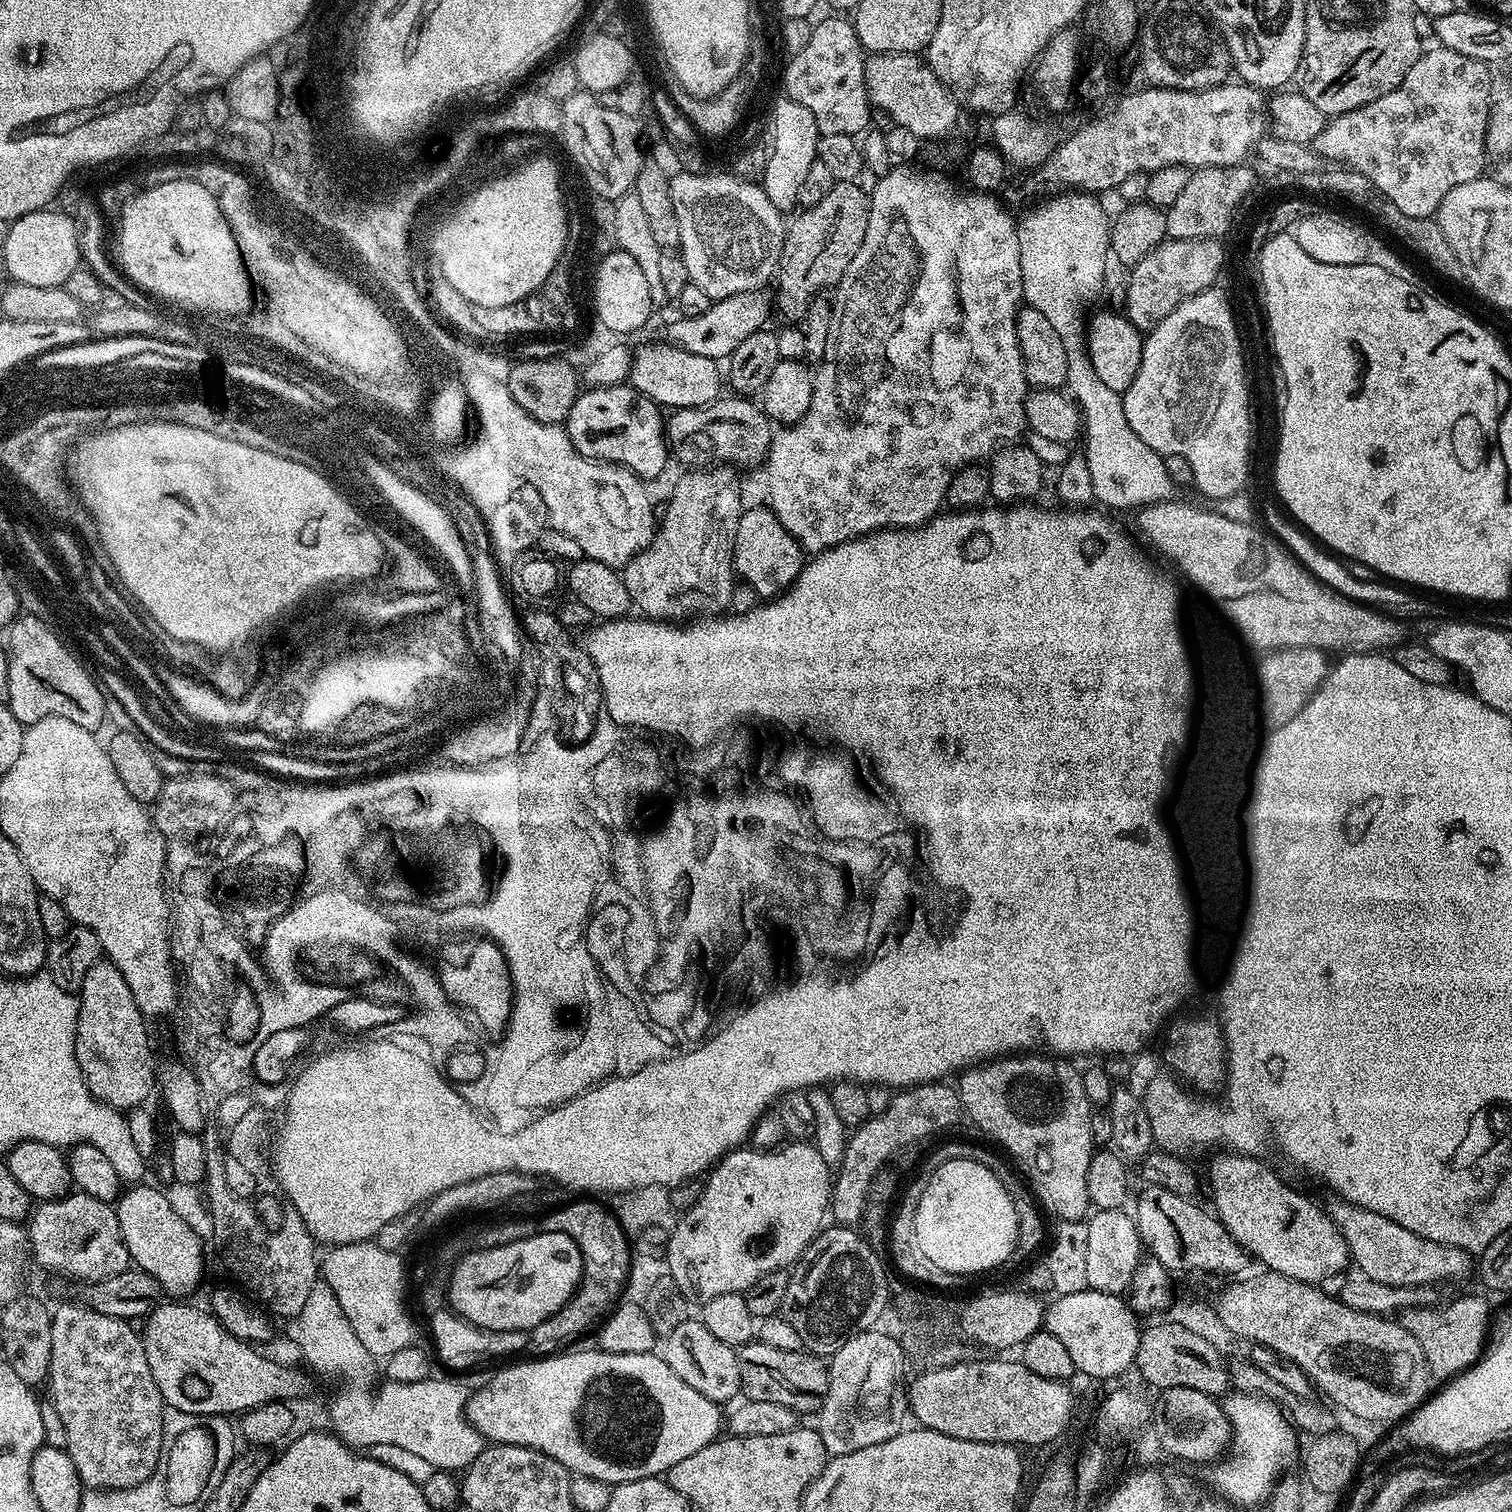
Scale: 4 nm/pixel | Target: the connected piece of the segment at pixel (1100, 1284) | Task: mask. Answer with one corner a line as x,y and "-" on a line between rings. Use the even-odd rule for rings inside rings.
1102,1208
1093,1211
1086,1220
1086,1282
1088,1287
1120,1296
1129,1291
1132,1274
1140,1260
1140,1232
1131,1211
1124,1208

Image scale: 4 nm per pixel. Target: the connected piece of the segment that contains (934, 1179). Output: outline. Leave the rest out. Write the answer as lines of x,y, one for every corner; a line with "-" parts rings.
946,1160
941,1163
936,1169
937,1172
927,1177
928,1185
925,1190
922,1191
921,1201
917,1204
917,1210
914,1214
914,1231
918,1236
918,1245
922,1249
926,1257
930,1258
931,1261
939,1267
949,1273
953,1278
959,1278
959,1276
972,1276
975,1272
988,1272
991,1268
996,1268
999,1264
1007,1262
1011,1256
1014,1256
1016,1249
1016,1241
1019,1238
1019,1224
1018,1216
1014,1212
1014,1202
1011,1200
1010,1193
1003,1188
1002,1182
998,1180
995,1173
991,1169
987,1168
986,1165
982,1165
979,1161
972,1160

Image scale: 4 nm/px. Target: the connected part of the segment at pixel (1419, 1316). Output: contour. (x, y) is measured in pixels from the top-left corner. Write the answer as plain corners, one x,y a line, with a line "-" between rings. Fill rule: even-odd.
1460,1296
1449,1304
1441,1303
1439,1306
1407,1308
1402,1312
1402,1323
1410,1334
1414,1334
1418,1346
1422,1346
1422,1354
1426,1354
1428,1370
1433,1377
1455,1378
1461,1372
1467,1372
1475,1365
1476,1361
1484,1355
1486,1341
1490,1336
1490,1324
1488,1328
1488,1304
1480,1296

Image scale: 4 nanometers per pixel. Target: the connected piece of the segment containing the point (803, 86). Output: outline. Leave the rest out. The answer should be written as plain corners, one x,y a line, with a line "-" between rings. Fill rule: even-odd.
828,14
825,20
812,24
810,42
791,57
784,72
786,96
801,103
814,114
814,122
820,134
863,133
868,124
870,101
867,83
864,81
866,53
860,46
855,23
840,14

